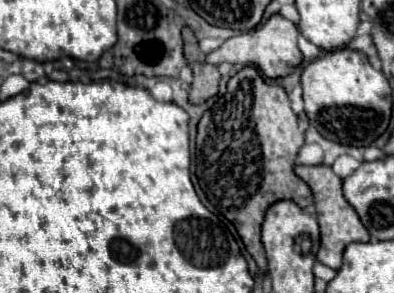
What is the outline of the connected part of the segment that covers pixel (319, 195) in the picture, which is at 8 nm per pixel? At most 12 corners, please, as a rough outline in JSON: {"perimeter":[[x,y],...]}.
{"perimeter":[[295,166],[315,196],[317,260],[339,270],[345,246],[371,236],[329,166]]}

